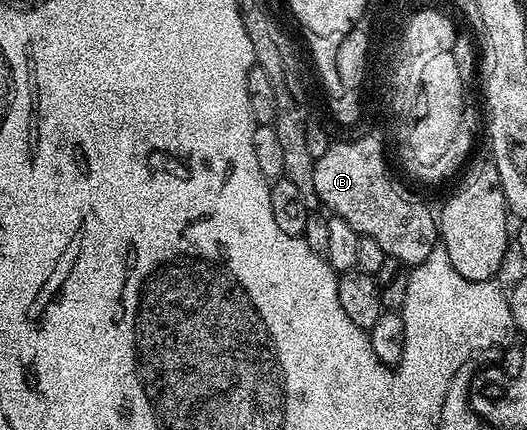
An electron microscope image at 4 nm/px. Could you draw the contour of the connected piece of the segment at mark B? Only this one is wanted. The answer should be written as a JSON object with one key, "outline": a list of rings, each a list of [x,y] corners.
{"outline":[[[346,139],[346,141],[335,140],[331,143],[328,151],[324,151],[324,155],[317,157],[314,162],[314,190],[319,202],[323,206],[326,204],[333,216],[344,219],[348,227],[358,232],[359,238],[367,237],[376,240],[387,257],[396,258],[403,266],[413,267],[424,263],[439,244],[438,226],[432,225],[430,217],[426,214],[430,205],[425,200],[421,201],[420,196],[414,193],[406,197],[406,193],[401,193],[394,182],[386,177],[385,165],[382,165],[382,156],[374,141],[355,142]]]}

